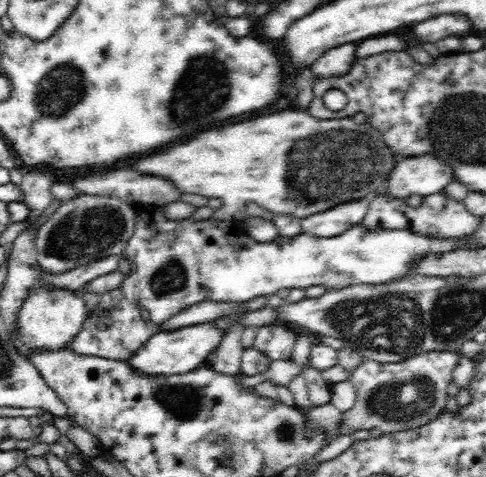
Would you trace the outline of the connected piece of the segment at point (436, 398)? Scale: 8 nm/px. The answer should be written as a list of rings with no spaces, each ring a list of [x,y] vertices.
[[[421,352],[416,356],[395,363],[379,363],[374,360],[366,359],[356,370],[352,370],[350,382],[356,387],[356,404],[350,410],[342,413],[340,424],[334,432],[326,434],[326,445],[340,436],[350,436],[359,430],[370,430],[378,427],[383,432],[399,432],[418,426],[424,426],[432,417],[435,417],[444,408],[446,397],[446,384],[452,380],[454,368],[460,360],[465,358],[459,352]]]

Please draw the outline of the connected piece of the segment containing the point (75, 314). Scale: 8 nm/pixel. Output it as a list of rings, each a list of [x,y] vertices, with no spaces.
[[[40,285],[35,288],[32,296],[20,308],[18,316],[18,330],[14,334],[14,340],[18,349],[27,354],[36,347],[46,347],[46,349],[64,349],[68,342],[80,332],[82,323],[87,319],[88,311],[78,291],[66,289],[64,287],[50,287],[50,285]]]

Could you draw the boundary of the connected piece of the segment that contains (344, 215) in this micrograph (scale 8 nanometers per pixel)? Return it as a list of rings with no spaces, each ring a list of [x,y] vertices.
[[[356,199],[346,204],[338,204],[330,210],[311,214],[302,220],[303,233],[310,233],[318,237],[338,236],[346,233],[346,230],[362,222],[362,217],[369,206],[368,200]]]

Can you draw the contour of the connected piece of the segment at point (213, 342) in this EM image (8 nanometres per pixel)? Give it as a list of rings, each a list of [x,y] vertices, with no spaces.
[[[211,322],[186,326],[172,332],[156,332],[128,361],[134,365],[134,369],[140,369],[142,373],[184,374],[206,365],[208,356],[221,347],[224,336],[225,331]]]

